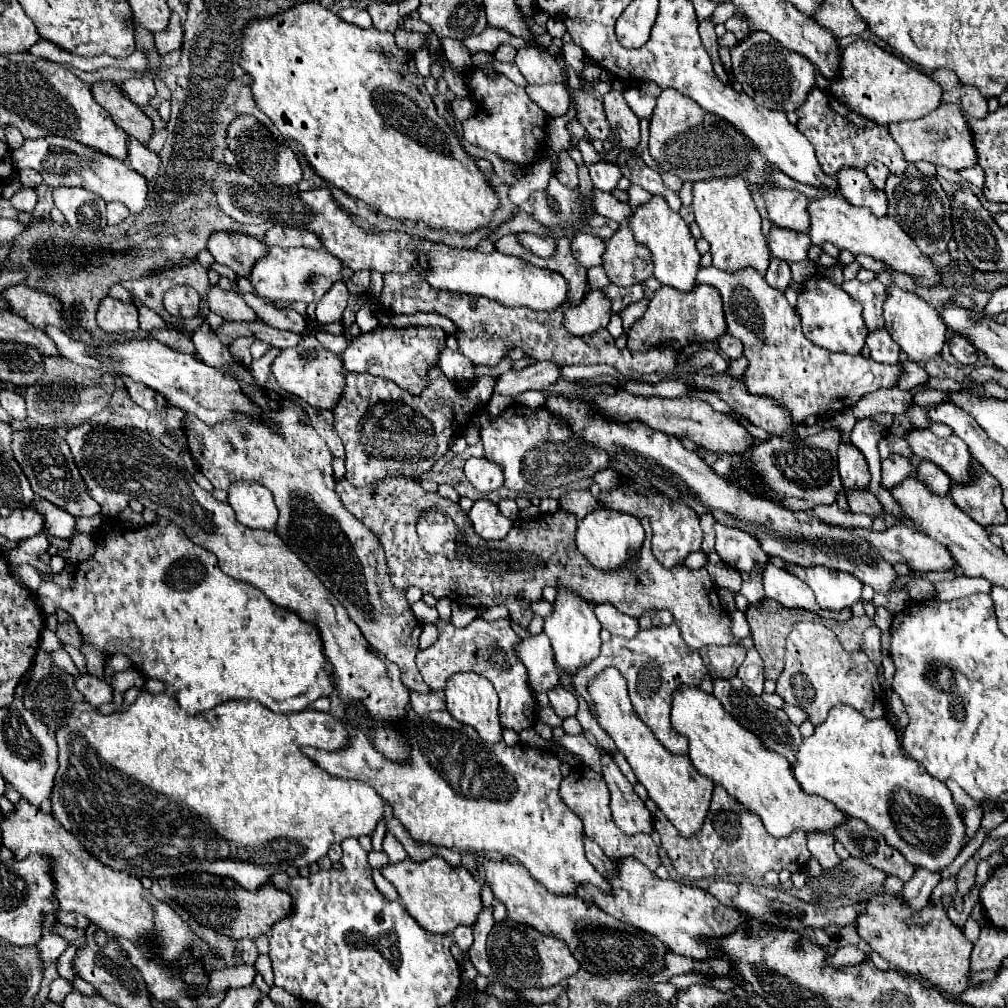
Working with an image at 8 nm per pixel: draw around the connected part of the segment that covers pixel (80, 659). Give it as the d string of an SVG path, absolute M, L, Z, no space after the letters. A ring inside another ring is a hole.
M63 644L63 649L67 651L67 653L70 655L81 675L86 674L87 673L86 660L83 654L78 649L75 649L75 647L71 645Z

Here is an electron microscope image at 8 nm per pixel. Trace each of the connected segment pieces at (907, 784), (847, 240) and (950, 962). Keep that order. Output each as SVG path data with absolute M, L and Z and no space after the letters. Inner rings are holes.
M849 705L833 707L825 723L801 741L793 773L805 793L819 795L877 829L885 843L915 867L939 873L967 847L965 821L951 791L901 753L897 731L887 719L871 721Z
M821 197L821 199L809 199L807 207L811 229L809 237L813 245L821 247L823 243L833 243L839 249L847 249L853 255L869 255L873 259L883 259L891 269L899 273L911 275L921 287L929 287L939 281L939 269L931 263L927 255L923 255L915 241L891 219L891 217L875 217L865 207L855 207L843 197Z
M955 877L941 881L931 893L933 907L925 907L919 913L911 913L901 897L873 895L867 901L867 913L857 919L857 933L869 943L873 951L887 959L891 967L921 975L945 993L957 995L963 993L969 985L975 985L969 971L973 943L949 921L941 905L943 895L955 895Z

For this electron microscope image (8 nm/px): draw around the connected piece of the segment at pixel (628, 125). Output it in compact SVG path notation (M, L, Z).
M609 91L603 95L603 109L611 129L619 135L623 151L635 151L639 145L639 119L623 99L623 91Z

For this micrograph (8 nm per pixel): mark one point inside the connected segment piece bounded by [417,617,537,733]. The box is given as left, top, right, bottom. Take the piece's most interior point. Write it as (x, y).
(485, 648)

